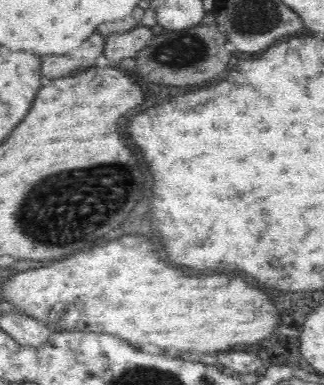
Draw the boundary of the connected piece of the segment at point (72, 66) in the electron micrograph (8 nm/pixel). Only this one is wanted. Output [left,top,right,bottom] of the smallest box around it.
[41,33,106,79]

